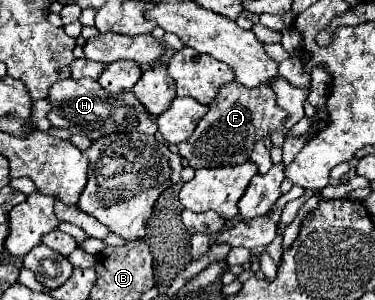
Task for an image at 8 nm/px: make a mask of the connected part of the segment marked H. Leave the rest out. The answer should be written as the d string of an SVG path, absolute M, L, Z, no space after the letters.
M71 77L61 79L49 89L47 99L51 103L51 111L47 115L51 121L51 127L67 129L71 135L83 135L87 139L97 139L107 133L135 133L135 131L147 133L147 135L157 133L155 121L147 119L147 111L143 111L139 99L135 99L131 91L111 95L93 79L79 79L79 81Z

